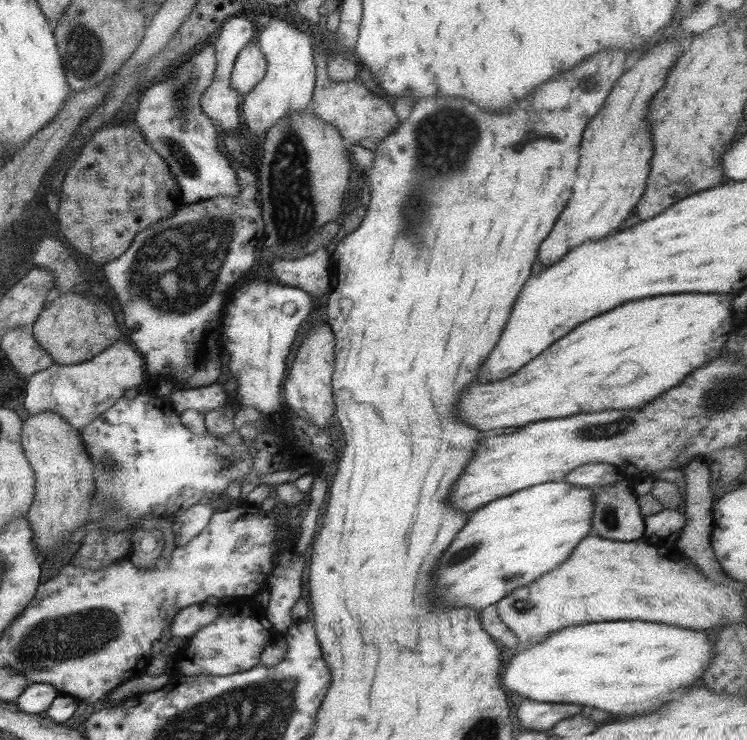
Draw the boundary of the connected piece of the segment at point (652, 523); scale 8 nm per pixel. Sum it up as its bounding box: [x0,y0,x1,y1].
[642,509,686,549]

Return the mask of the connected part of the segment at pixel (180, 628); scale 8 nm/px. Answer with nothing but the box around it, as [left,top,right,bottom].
[169,600,221,638]

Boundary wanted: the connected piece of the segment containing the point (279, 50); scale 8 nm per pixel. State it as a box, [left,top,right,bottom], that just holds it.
[240,19,316,136]

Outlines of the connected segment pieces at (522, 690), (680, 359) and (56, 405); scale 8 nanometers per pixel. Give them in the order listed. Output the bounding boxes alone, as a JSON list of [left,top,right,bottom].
[[501,622,714,718],[459,294,731,435],[23,341,145,430]]

